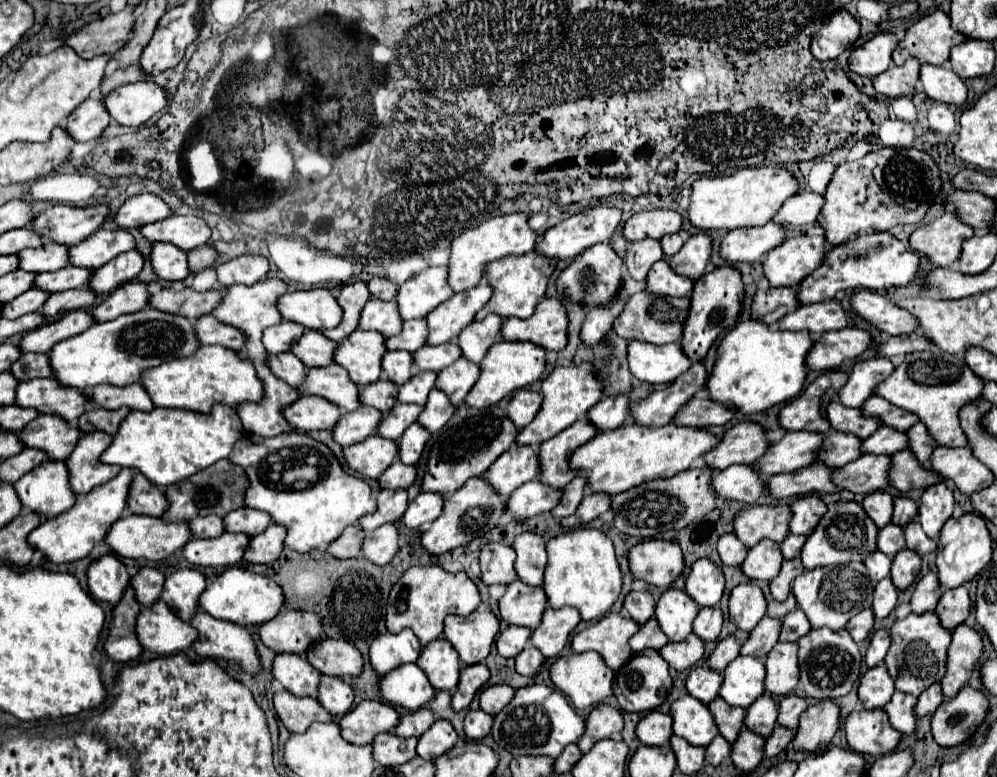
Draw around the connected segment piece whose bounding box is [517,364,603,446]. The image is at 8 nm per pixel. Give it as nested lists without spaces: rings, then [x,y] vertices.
[[[581,364],[581,368],[555,368],[543,380],[541,394],[543,394],[541,410],[529,426],[519,430],[517,444],[523,444],[523,446],[543,444],[545,440],[553,438],[561,430],[569,428],[573,422],[583,420],[589,414],[589,408],[593,408],[593,404],[597,404],[603,398],[601,380],[597,380],[597,376],[593,376],[593,368],[589,368],[589,364]]]

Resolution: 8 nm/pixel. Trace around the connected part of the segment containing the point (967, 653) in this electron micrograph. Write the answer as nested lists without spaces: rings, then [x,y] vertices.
[[[961,624],[953,630],[953,640],[947,652],[947,672],[941,678],[943,696],[947,700],[953,698],[965,686],[981,656],[981,650],[981,636],[973,628]]]

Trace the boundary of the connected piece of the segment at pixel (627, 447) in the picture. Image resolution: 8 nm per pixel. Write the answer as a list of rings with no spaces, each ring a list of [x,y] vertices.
[[[673,422],[661,428],[641,428],[641,424],[625,424],[621,428],[601,432],[597,438],[579,446],[573,452],[569,464],[571,468],[587,472],[589,488],[593,492],[617,494],[655,478],[675,476],[691,468],[697,458],[705,456],[717,444],[719,438],[703,428],[677,426]]]

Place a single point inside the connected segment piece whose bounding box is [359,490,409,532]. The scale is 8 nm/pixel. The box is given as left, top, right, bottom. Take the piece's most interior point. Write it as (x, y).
(391, 504)

